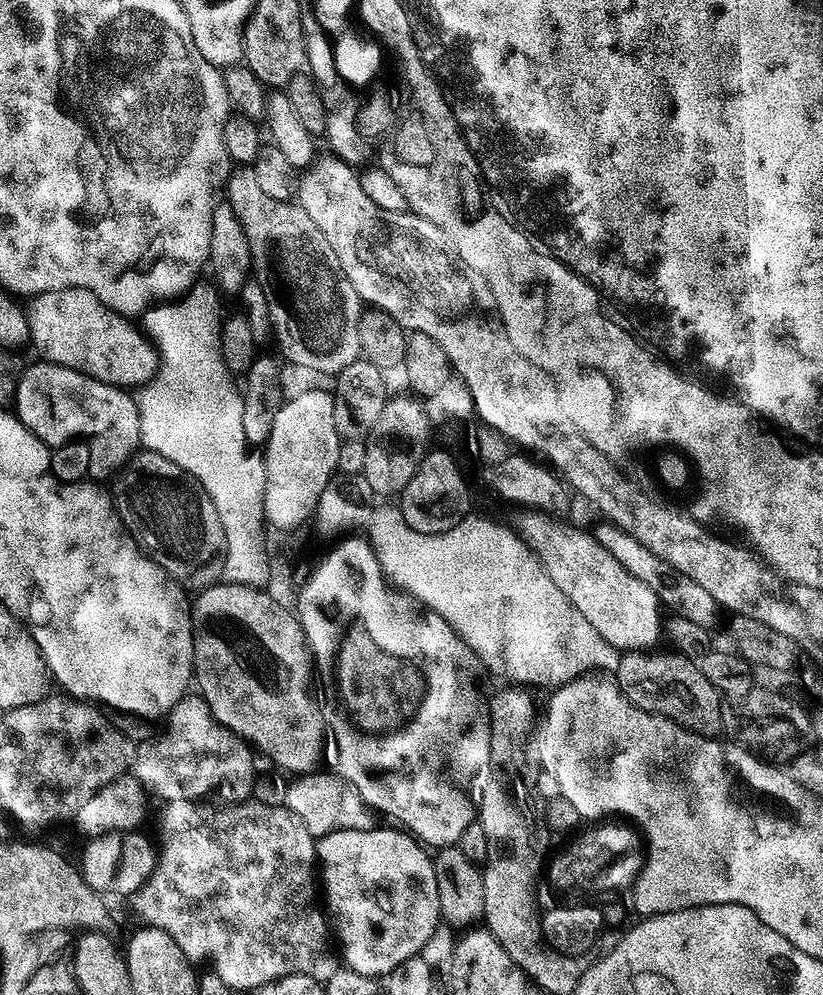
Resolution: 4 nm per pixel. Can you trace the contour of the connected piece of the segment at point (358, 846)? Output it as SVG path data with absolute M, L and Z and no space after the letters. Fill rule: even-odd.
M383 826L370 830L340 830L316 840L318 876L322 881L322 900L326 905L326 916L334 931L339 955L348 970L364 976L388 977L399 964L415 957L428 944L427 940L436 932L436 924L441 923L438 882L433 857L415 839L410 838L407 831L399 831L395 832L394 829L383 828ZM360 866L366 874L362 876L364 878L362 890L358 890L356 886L354 888L344 886L342 880L350 878L350 872L360 870Z

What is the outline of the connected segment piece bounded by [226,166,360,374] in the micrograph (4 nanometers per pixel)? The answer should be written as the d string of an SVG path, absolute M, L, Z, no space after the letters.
M240 166L235 170L237 172L232 177L227 177L229 180L226 202L234 218L238 218L242 234L248 243L247 259L252 260L250 272L251 275L252 272L256 275L256 280L260 283L260 292L268 303L268 320L272 323L281 354L290 363L297 364L300 368L309 368L312 372L341 372L347 364L354 363L360 356L358 334L351 323L347 324L344 321L344 308L357 303L356 291L350 286L330 242L326 242L322 230L314 226L310 214L306 214L306 210L302 210L299 203L291 199L270 198L270 194L265 194L258 182L254 182L251 167Z

